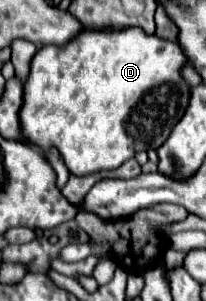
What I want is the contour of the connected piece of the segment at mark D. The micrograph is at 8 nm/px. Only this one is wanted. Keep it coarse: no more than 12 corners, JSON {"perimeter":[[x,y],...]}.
{"perimeter":[[142,28],[36,50],[22,132],[72,174],[158,150],[186,56]]}

